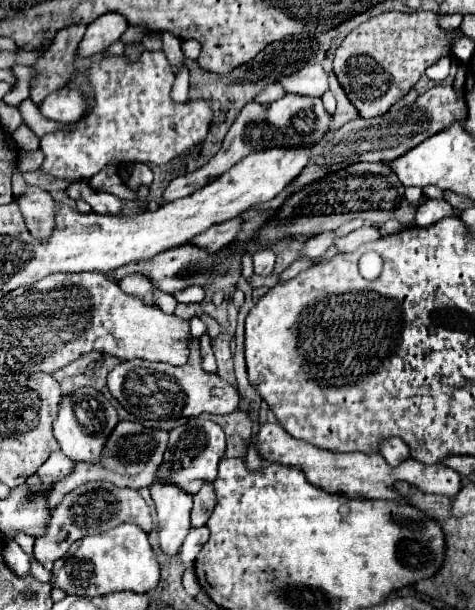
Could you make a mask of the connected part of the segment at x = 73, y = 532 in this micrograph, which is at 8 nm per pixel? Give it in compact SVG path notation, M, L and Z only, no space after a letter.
M107 481L83 483L77 489L73 489L63 499L63 503L55 509L45 535L35 537L35 557L49 571L53 567L55 559L67 555L71 541L81 539L83 535L93 535L93 533L107 531L107 529L111 529L111 527L115 527L119 523L135 523L143 531L153 529L149 507L147 507L145 499L139 495L139 491L129 489L129 487L121 489L121 487L115 487L115 485L107 483Z

